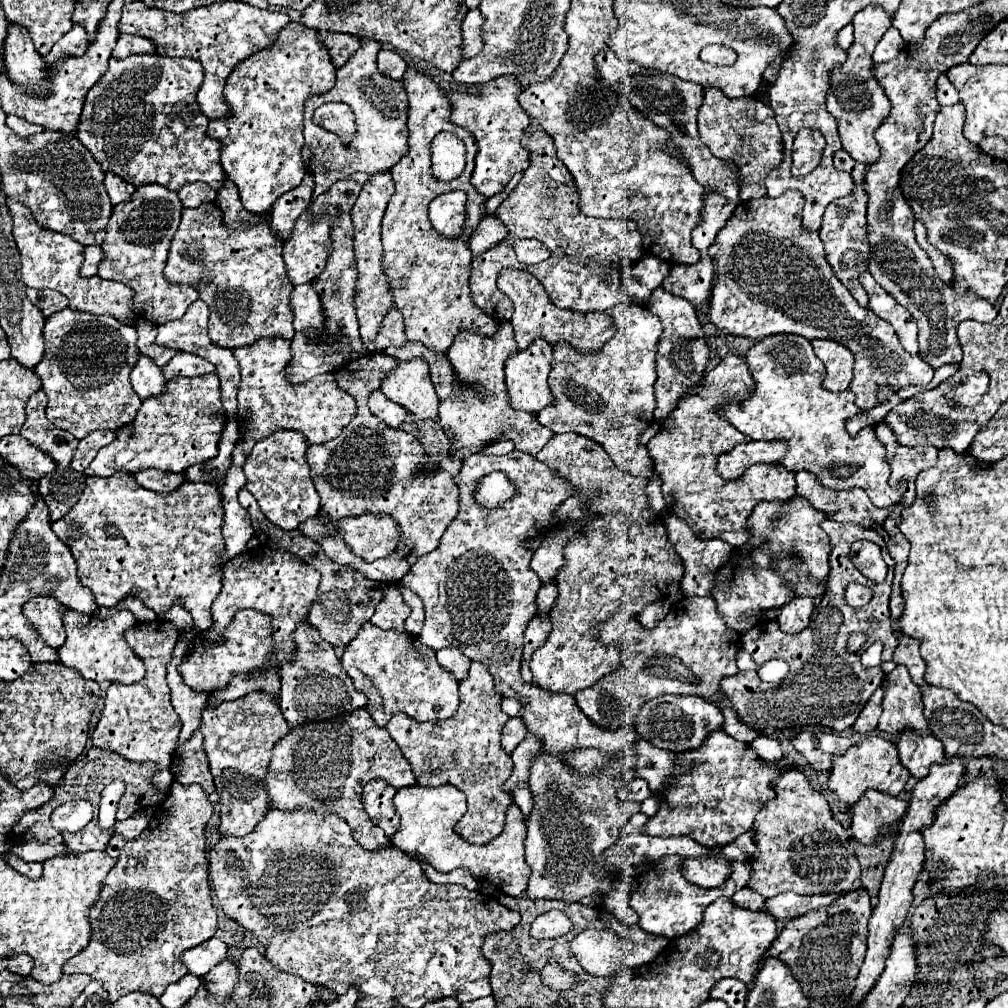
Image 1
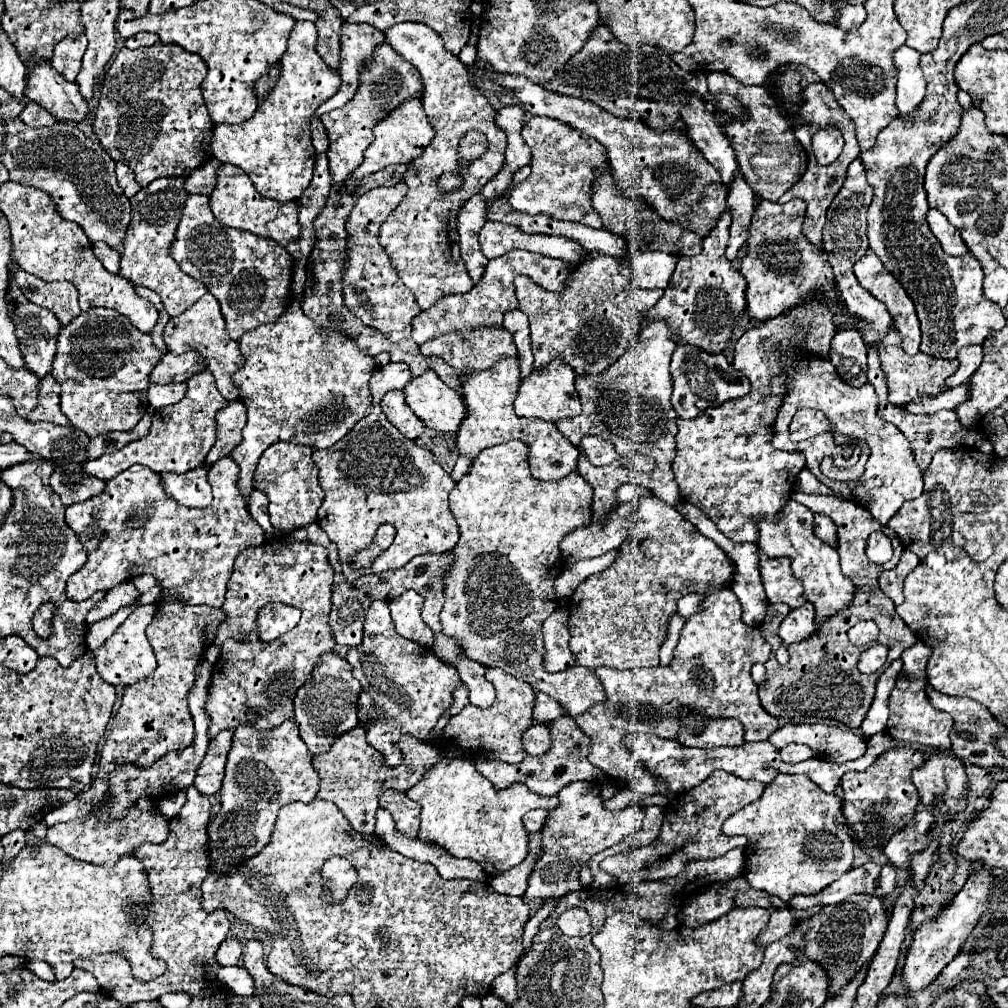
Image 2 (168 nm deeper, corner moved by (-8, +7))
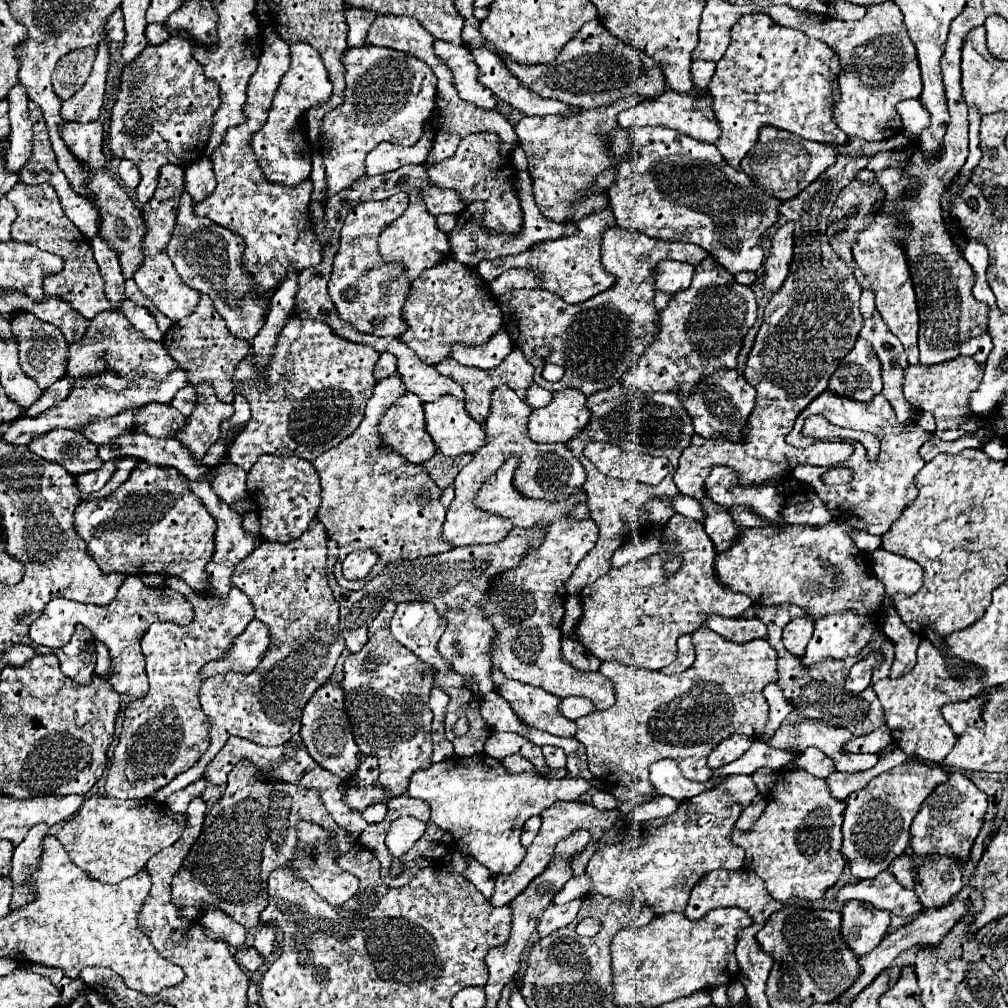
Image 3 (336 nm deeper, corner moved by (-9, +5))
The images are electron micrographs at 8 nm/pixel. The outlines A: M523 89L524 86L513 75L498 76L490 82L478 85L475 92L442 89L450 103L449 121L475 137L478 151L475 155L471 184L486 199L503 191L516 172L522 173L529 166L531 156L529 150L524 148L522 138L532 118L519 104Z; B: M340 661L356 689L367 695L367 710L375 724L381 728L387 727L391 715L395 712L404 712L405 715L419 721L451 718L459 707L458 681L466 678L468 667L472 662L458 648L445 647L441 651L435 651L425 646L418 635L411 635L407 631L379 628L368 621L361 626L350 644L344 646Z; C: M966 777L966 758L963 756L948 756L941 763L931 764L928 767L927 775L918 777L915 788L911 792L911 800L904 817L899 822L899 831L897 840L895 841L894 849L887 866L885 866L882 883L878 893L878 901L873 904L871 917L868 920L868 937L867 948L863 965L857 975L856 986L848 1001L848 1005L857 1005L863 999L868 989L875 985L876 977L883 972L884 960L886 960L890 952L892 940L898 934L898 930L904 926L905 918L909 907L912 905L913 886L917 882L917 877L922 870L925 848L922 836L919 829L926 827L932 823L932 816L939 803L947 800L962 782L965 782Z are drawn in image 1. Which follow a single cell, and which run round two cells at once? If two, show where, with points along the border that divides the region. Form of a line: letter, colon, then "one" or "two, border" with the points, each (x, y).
A: one
B: two, border (436, 651), (436, 660), (457, 681)
C: one

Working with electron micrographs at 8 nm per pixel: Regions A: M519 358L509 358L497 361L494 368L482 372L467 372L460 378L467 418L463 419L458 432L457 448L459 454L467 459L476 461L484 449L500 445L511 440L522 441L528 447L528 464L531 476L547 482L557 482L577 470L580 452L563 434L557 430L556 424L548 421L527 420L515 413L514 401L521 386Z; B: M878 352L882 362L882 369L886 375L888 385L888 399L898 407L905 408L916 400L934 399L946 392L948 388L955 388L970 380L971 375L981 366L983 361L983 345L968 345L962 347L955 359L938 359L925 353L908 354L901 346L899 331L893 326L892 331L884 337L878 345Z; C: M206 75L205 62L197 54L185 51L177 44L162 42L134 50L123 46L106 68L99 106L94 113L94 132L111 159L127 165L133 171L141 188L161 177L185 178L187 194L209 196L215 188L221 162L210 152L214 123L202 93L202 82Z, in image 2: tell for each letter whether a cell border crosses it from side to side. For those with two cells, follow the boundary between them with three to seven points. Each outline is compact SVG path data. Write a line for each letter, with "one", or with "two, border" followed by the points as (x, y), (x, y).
A: one
B: two, border (956, 358), (959, 364), (956, 371), (946, 382), (949, 386)
C: two, border (212, 157), (197, 166), (186, 178)

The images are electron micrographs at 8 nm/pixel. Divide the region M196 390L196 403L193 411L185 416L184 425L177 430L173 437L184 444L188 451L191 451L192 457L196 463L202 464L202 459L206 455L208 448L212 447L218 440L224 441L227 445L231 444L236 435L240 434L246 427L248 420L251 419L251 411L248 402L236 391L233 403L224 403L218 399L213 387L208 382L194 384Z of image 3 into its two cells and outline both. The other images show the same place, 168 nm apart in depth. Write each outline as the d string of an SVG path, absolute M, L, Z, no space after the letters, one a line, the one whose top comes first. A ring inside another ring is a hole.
M208 382L194 384L196 403L193 411L185 416L184 425L173 437L184 444L196 463L202 464L208 448L220 438L220 424L231 417L234 406L218 399Z
M236 391L233 399L234 411L231 417L225 419L220 424L220 438L219 440L224 441L227 445L231 444L236 435L240 434L244 427L246 427L248 420L251 419L251 411L248 406L248 402L241 395L241 392Z

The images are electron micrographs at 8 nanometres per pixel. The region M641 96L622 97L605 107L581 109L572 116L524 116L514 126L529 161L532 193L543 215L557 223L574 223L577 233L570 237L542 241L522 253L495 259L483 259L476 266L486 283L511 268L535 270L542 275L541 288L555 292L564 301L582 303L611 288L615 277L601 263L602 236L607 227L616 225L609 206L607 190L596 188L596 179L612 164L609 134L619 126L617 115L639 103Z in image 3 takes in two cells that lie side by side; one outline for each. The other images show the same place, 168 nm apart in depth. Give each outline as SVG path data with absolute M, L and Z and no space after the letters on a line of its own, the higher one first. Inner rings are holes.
M622 97L612 105L581 109L572 116L524 116L514 126L519 146L529 161L534 201L543 215L557 223L578 224L584 217L609 207L607 190L596 188L596 179L612 164L609 134L619 126L617 115L641 99Z
M609 206L599 213L592 213L578 221L576 224L578 231L570 237L542 241L522 253L495 259L483 259L476 266L476 270L486 283L494 281L496 277L511 268L535 270L536 273L542 275L542 289L555 292L568 303L582 303L598 293L607 291L615 282L615 277L604 269L600 253L604 231L612 225L616 225L616 218Z

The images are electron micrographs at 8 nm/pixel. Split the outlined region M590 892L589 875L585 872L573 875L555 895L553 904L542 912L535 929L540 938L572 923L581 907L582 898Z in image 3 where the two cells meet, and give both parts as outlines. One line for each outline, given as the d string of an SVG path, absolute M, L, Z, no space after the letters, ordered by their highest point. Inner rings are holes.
M585 872L579 873L579 875L573 875L570 880L564 884L564 888L555 895L553 904L568 904L575 899L582 899L590 892L591 882L589 875Z
M579 898L568 904L551 904L544 910L535 929L538 931L540 938L547 937L552 931L572 923L581 907L581 900Z

